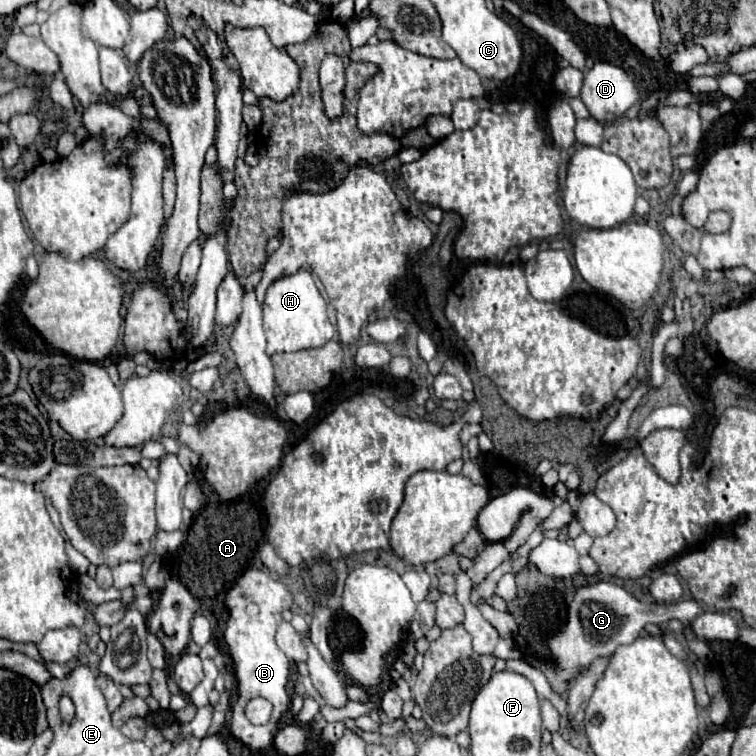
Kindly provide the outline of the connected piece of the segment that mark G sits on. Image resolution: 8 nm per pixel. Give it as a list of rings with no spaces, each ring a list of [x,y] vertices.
[[[599,581],[595,585],[587,585],[577,589],[571,607],[569,607],[569,623],[565,623],[553,637],[549,637],[547,645],[551,653],[557,657],[557,669],[555,667],[541,667],[543,673],[547,675],[553,691],[563,695],[573,677],[589,665],[589,661],[595,661],[597,657],[611,655],[617,647],[633,643],[643,627],[647,623],[657,623],[663,625],[669,619],[679,619],[683,625],[689,625],[703,609],[699,607],[697,601],[677,601],[673,605],[657,605],[657,603],[643,603],[635,599],[631,593],[627,593],[623,587],[609,583],[609,581]]]

